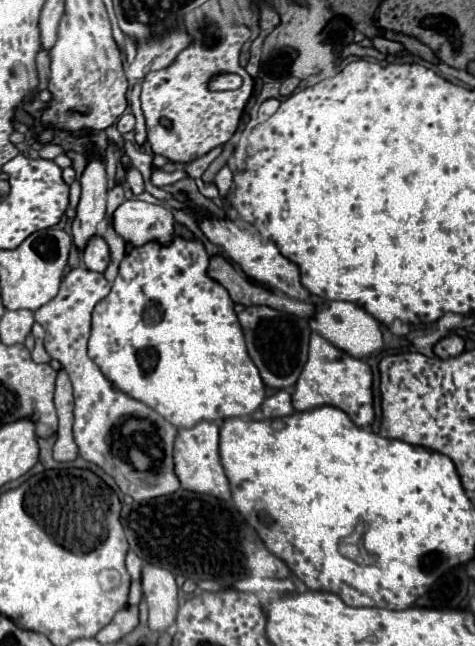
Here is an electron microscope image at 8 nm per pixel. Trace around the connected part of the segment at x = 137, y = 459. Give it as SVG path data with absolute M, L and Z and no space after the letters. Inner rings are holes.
M76 268L62 280L58 296L36 310L34 318L46 330L46 352L58 360L70 376L76 400L74 442L80 456L110 474L118 488L134 500L168 496L180 488L180 480L174 472L174 440L178 428L144 402L120 392L86 352L92 310L110 290L112 284L104 280L102 274L88 268Z

